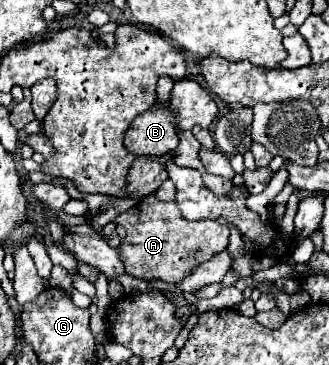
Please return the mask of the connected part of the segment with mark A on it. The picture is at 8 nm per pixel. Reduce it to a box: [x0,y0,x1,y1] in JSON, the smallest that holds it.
[114,197,230,281]

